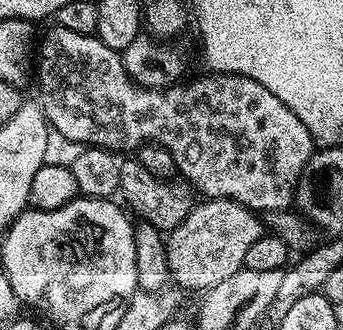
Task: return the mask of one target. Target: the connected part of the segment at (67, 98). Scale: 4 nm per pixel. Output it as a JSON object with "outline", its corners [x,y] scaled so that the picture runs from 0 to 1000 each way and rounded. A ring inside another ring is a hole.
{"outline":[[[160,76],[128,106],[125,127],[117,136],[114,130],[117,124],[108,136],[108,173],[114,161],[114,291],[108,291],[108,306],[125,327],[146,388],[163,391],[190,418],[222,427],[245,445],[321,452],[338,470],[370,470],[359,464],[376,461],[379,452],[382,461],[402,455],[405,442],[420,433],[466,439],[504,470],[513,515],[528,527],[528,536],[534,524],[531,545],[560,576],[577,579],[583,573],[595,600],[685,609],[735,639],[845,636],[851,630],[860,579],[907,488],[913,430],[889,373],[878,373],[878,361],[866,361],[866,348],[854,348],[854,336],[843,336],[843,324],[831,324],[831,312],[819,312],[819,300],[808,300],[808,288],[796,288],[796,276],[784,276],[784,264],[761,264],[761,252],[723,233],[615,227],[627,233],[580,233],[571,245],[536,242],[531,252],[510,252],[496,264],[420,267],[402,242],[385,239],[367,221],[350,152],[306,142],[306,130],[294,130],[274,106],[224,106],[224,94],[190,94],[190,82]]]}

